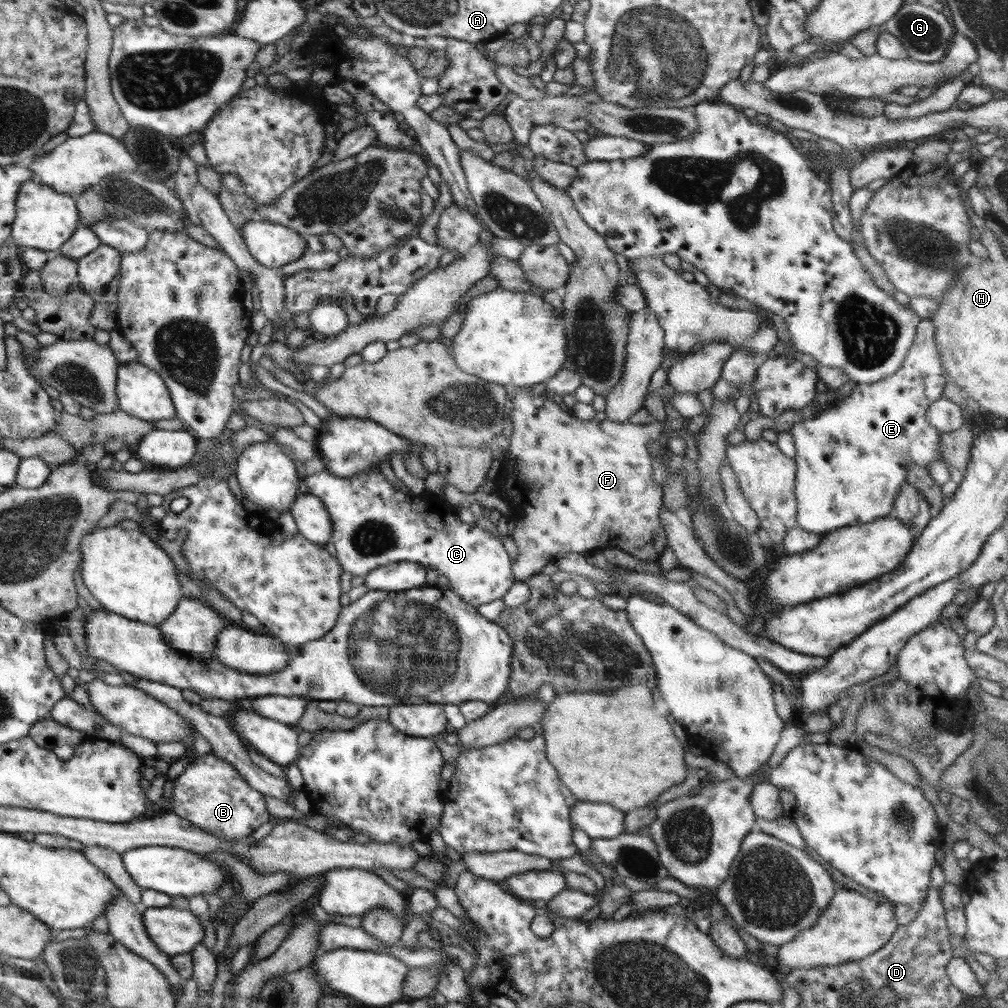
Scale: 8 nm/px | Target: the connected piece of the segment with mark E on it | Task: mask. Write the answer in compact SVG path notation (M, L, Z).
M921 319L908 355L892 376L877 383L857 383L848 397L835 402L816 418L801 420L789 430L796 445L795 497L798 500L797 525L802 530L826 534L884 518L892 514L894 501L912 465L925 467L930 461L943 460L943 446L940 442L942 432L929 424L926 418L927 406L942 397L944 386L950 380L938 356L934 335L934 323L930 319Z

